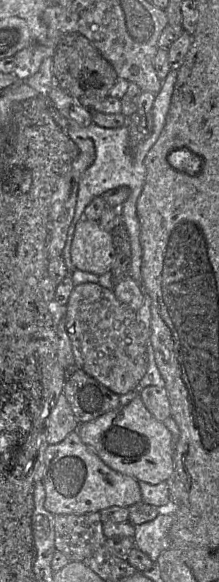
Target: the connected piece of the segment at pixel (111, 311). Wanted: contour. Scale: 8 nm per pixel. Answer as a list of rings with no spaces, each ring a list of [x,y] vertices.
[[[98,283],[74,287],[64,310],[75,366],[122,396],[137,390],[148,366],[148,342],[141,332],[137,312],[120,302],[112,289]]]

